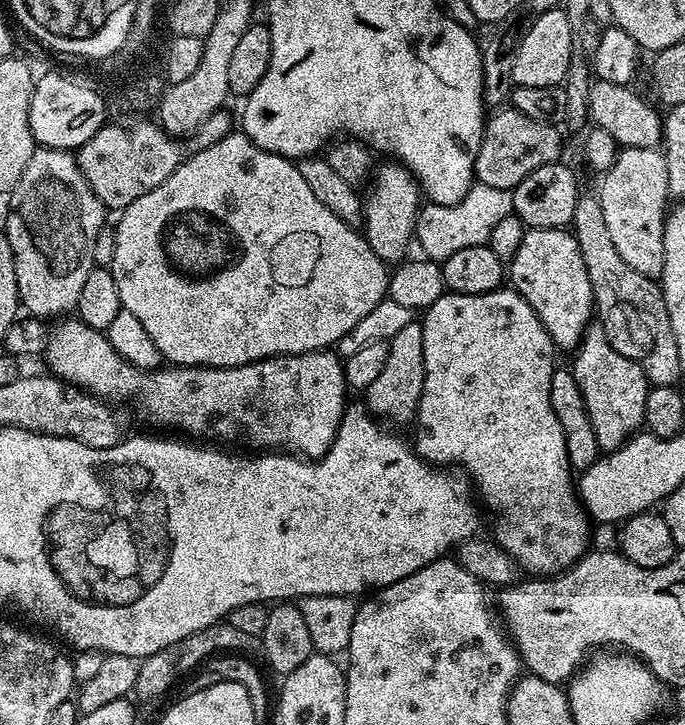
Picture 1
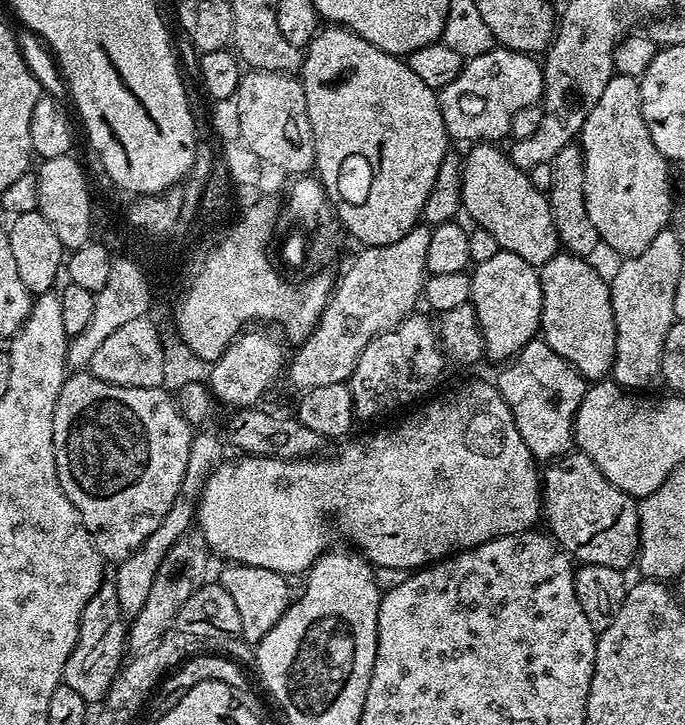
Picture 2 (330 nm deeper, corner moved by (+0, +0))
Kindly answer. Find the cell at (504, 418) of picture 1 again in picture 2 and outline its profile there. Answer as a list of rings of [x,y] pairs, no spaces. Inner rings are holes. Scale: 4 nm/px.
[[[501,251],[471,269],[474,314],[478,318],[487,359],[507,362],[522,346],[537,339],[542,314],[542,286],[537,265],[522,262],[518,254]]]

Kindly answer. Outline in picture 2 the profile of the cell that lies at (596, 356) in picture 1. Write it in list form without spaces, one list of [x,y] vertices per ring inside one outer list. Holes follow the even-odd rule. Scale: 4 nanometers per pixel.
[[[567,250],[556,253],[550,262],[539,269],[542,286],[542,314],[540,315],[539,335],[570,366],[580,371],[585,381],[595,382],[605,379],[611,373],[614,354],[616,353],[616,327],[614,326],[614,310],[612,309],[612,289],[609,281],[604,280],[588,265],[583,256],[574,256]]]

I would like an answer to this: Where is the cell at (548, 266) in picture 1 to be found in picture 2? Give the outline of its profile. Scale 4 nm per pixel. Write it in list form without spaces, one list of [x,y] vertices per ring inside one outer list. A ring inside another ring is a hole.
[[[476,142],[471,145],[472,148],[462,160],[462,175],[460,178],[460,203],[463,211],[468,211],[468,216],[473,221],[475,227],[482,230],[490,230],[494,238],[498,241],[498,246],[510,254],[518,254],[522,262],[530,262],[537,266],[542,266],[550,262],[556,253],[561,251],[562,245],[558,238],[558,230],[554,226],[554,218],[550,214],[550,206],[545,193],[540,192],[530,182],[527,171],[518,166],[510,159],[509,153],[504,152],[492,142]]]

